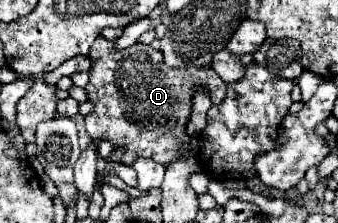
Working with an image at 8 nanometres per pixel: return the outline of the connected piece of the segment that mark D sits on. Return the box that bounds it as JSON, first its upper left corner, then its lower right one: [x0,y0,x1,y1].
[85,37,227,165]

